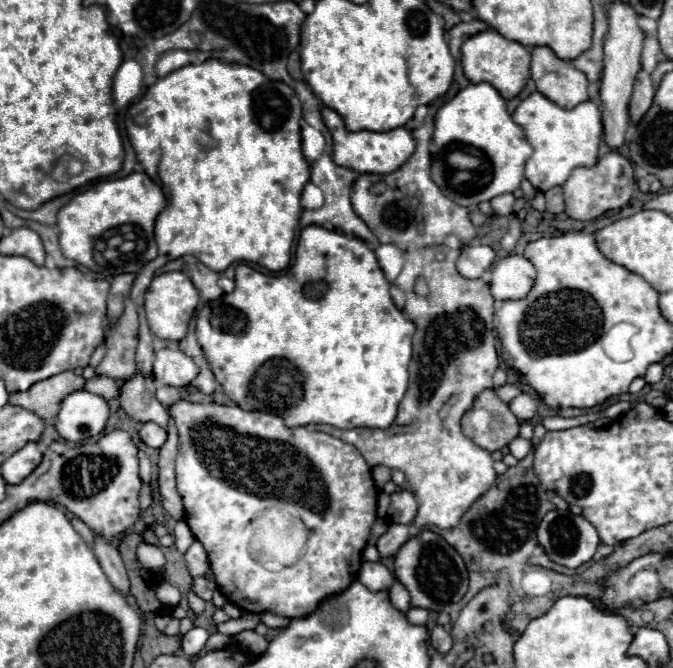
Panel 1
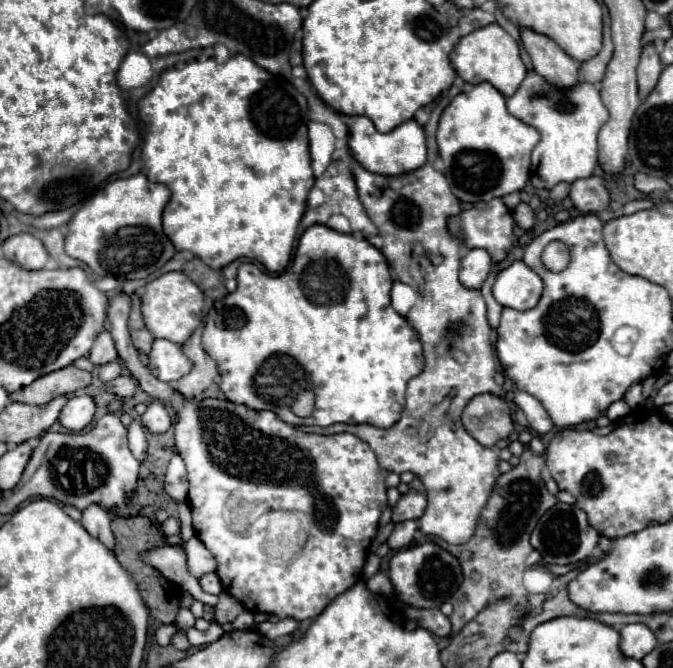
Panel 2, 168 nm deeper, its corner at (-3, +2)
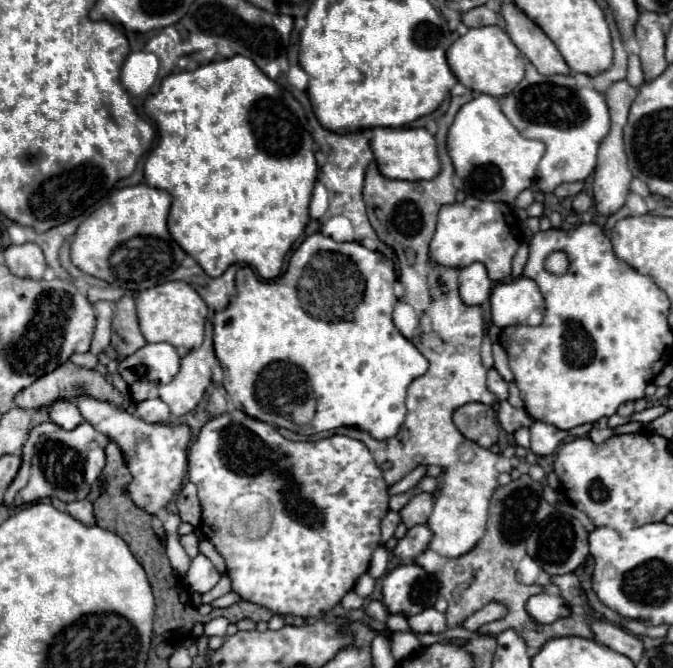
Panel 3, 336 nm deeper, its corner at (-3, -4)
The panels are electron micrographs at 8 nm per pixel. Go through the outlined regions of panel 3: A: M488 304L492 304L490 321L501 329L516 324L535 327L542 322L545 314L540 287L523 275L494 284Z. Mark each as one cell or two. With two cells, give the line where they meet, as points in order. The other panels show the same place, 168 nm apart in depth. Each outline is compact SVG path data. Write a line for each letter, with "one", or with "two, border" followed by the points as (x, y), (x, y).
A: one

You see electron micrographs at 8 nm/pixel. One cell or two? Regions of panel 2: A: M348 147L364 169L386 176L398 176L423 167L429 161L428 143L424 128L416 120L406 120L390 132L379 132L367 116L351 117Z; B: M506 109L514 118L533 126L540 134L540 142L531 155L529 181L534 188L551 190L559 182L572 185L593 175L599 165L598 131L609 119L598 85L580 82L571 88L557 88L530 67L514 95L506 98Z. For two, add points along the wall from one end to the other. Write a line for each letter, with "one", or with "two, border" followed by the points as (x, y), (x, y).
A: one
B: one

